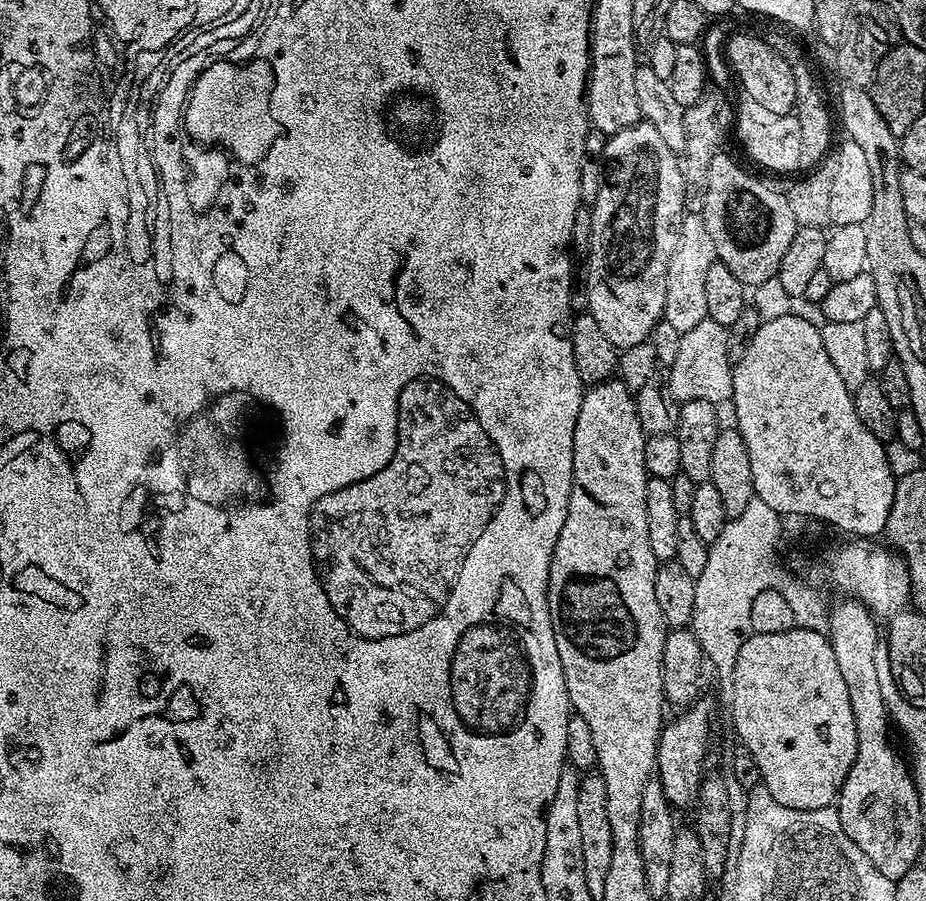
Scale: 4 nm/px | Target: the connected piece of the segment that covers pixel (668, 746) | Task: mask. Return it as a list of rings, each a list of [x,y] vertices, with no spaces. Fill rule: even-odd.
[[[697,699],[695,704],[689,704],[687,708],[677,711],[676,717],[673,720],[671,717],[660,730],[654,772],[662,790],[666,790],[666,798],[676,810],[684,807],[687,809],[695,801],[700,781],[706,775],[704,763],[708,760],[708,747],[712,744],[712,704],[704,699]]]

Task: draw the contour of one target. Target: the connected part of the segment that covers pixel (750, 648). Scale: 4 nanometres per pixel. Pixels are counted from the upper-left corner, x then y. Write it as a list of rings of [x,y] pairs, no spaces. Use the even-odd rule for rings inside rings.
[[[799,626],[776,634],[752,632],[746,638],[746,642],[742,642],[742,650],[738,650],[738,662],[734,662],[730,683],[732,683],[732,724],[736,727],[735,739],[744,744],[746,750],[750,750],[750,754],[754,754],[754,762],[758,762],[760,779],[768,787],[770,794],[774,794],[774,798],[782,802],[782,806],[790,806],[794,810],[818,810],[833,807],[837,803],[840,787],[846,774],[850,774],[850,766],[854,766],[854,754],[858,750],[858,734],[854,726],[854,710],[850,710],[846,682],[842,678],[837,660],[834,659],[834,650],[830,646],[827,635]]]

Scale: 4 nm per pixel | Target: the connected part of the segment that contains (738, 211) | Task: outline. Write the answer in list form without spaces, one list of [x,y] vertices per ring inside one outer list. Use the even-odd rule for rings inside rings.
[[[721,150],[711,161],[710,171],[706,178],[706,198],[702,215],[706,222],[706,231],[714,242],[714,250],[719,263],[725,264],[746,286],[755,286],[766,282],[766,278],[774,278],[782,266],[782,258],[790,246],[797,230],[797,222],[790,211],[790,202],[783,191],[763,184],[756,176],[748,176],[748,172],[740,164],[735,164],[727,151]]]

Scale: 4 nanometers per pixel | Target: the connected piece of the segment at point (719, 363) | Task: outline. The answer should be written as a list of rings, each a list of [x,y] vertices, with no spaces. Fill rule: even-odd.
[[[710,319],[698,322],[694,330],[682,333],[678,342],[678,355],[667,369],[668,380],[666,379],[666,386],[677,402],[697,400],[720,406],[723,405],[723,400],[724,403],[731,401],[734,390],[734,361],[728,353],[729,335],[729,329],[718,326],[718,322]]]

